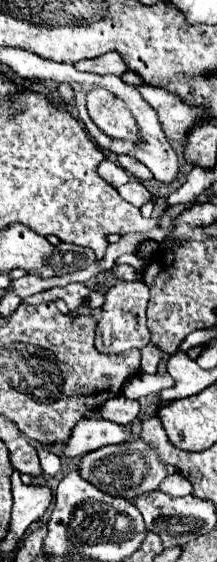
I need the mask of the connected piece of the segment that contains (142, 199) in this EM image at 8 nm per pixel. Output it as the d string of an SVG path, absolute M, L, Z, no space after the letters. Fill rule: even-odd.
M135 178L129 180L125 186L117 188L117 192L119 192L119 196L121 196L123 200L127 200L129 204L133 204L133 206L137 206L137 208L141 208L143 204L151 202L149 190L147 190L139 180L135 180Z

